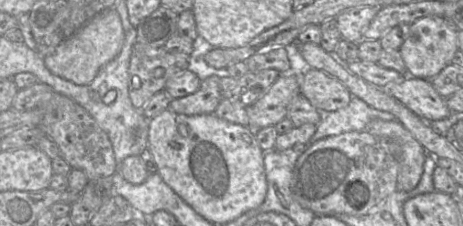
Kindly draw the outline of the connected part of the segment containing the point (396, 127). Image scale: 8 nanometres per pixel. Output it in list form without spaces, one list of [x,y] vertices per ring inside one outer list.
[[[376,118],[369,122],[365,132],[397,141],[402,148],[402,166],[398,176],[398,191],[414,190],[424,171],[424,163],[430,154],[399,121]]]

